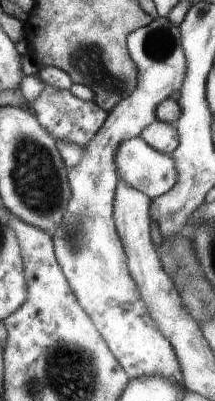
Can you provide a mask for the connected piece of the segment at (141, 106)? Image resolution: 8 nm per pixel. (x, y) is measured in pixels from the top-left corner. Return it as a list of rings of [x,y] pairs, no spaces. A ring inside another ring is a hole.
[[[153,18],[151,23],[129,33],[126,38],[126,51],[131,62],[136,68],[136,85],[128,97],[117,101],[107,112],[103,124],[97,129],[93,137],[82,147],[81,159],[77,165],[66,169],[66,177],[70,186],[71,196],[63,218],[57,228],[51,233],[54,257],[60,266],[61,272],[68,282],[69,288],[89,317],[91,323],[107,348],[111,351],[117,364],[125,371],[129,380],[148,374],[162,374],[168,379],[175,380],[182,385],[177,361],[171,347],[158,333],[154,322],[149,317],[143,301],[138,295],[137,287],[130,279],[126,269],[126,256],[124,255],[119,237],[117,236],[112,219],[112,202],[118,183],[115,174],[113,157],[114,150],[126,138],[138,136],[138,133],[147,125],[156,120],[155,107],[175,90],[179,90],[185,72],[185,59],[181,50],[179,31],[177,26],[171,25],[166,18]]]

